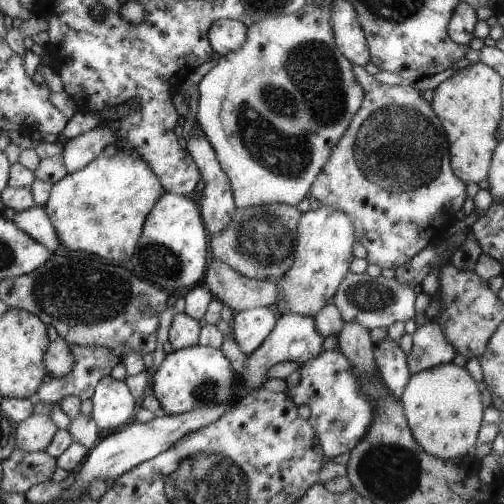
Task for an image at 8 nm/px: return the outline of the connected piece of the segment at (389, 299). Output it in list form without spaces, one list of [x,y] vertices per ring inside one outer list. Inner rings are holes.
[[[351,271],[344,276],[340,283],[337,294],[334,294],[332,302],[338,307],[342,320],[344,322],[358,322],[366,330],[373,330],[378,327],[388,327],[394,322],[408,322],[415,320],[416,308],[414,308],[413,288],[402,288],[402,282],[398,282],[396,277],[393,279],[378,277],[369,277],[367,273],[357,274]]]

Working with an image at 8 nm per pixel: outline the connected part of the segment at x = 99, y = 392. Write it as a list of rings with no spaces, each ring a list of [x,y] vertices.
[[[110,375],[100,379],[91,400],[92,418],[104,434],[124,426],[136,410],[136,399],[125,380],[114,379]]]

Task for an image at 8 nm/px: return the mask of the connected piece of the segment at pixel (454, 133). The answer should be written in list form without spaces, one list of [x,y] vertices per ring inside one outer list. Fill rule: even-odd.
[[[482,61],[458,69],[434,90],[432,108],[447,132],[454,174],[467,185],[488,178],[491,160],[500,144],[498,124],[502,117],[503,77]]]

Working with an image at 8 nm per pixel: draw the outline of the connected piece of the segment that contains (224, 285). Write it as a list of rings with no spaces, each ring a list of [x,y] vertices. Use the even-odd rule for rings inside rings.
[[[211,257],[206,266],[204,280],[212,296],[220,299],[234,313],[270,306],[276,302],[278,296],[275,282],[260,282],[260,279],[242,276],[228,264]]]

